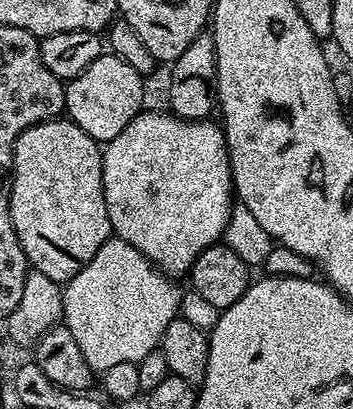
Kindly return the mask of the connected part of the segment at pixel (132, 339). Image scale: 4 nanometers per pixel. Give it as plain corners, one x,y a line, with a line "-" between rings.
114,235
103,244
101,251
97,251
97,255
93,255
93,259
89,259
89,263
85,263
85,267
81,267
81,271
77,271
77,275
73,275
71,281
66,282
62,290
62,320
77,347
81,347
81,355
85,355
85,363
89,363
92,371
102,371
116,363
137,363
160,348
165,327
169,327
179,313
181,289
175,285
178,284
161,275
128,241

